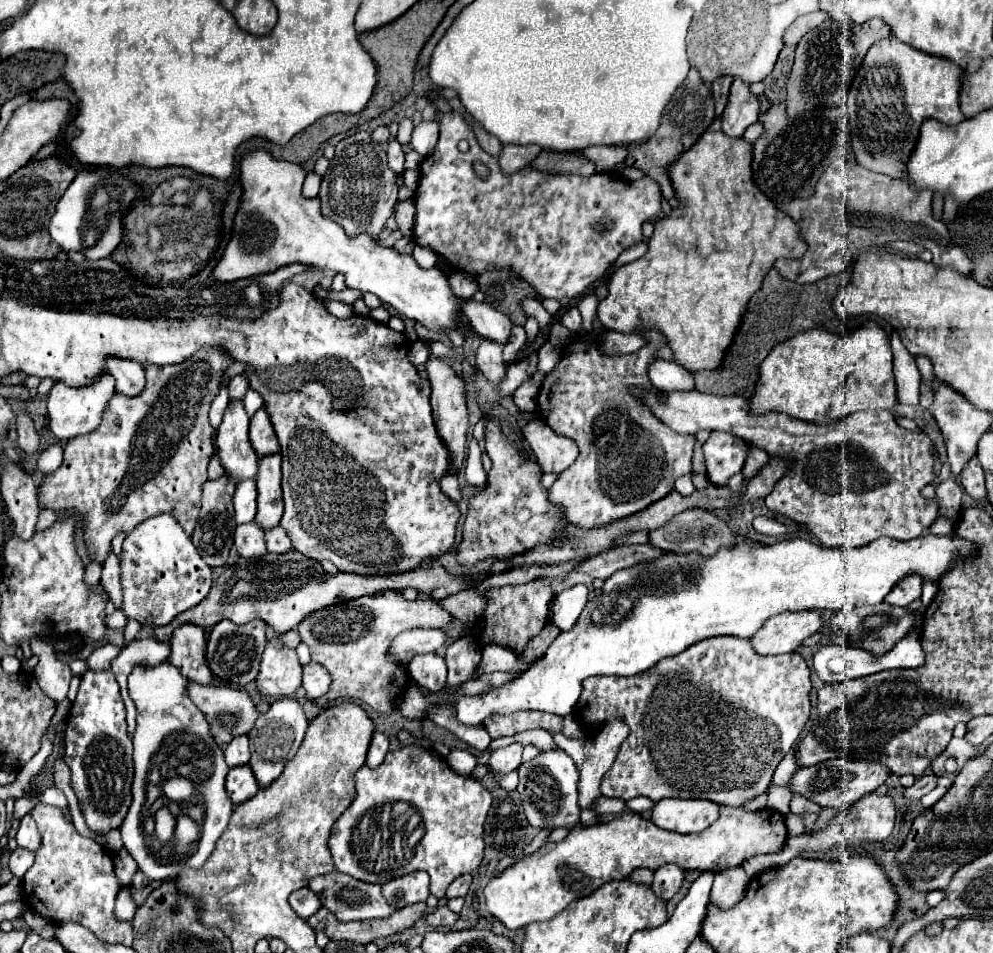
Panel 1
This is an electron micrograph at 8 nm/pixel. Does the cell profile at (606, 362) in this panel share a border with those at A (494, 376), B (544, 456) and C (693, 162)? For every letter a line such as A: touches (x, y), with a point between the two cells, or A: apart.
A: apart
B: touches (566, 437)
C: touches (659, 334)

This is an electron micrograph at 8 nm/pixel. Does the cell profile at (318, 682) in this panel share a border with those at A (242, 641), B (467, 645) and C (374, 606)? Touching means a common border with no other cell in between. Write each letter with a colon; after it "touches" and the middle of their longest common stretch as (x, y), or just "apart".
A: apart
B: apart
C: touches (330, 677)

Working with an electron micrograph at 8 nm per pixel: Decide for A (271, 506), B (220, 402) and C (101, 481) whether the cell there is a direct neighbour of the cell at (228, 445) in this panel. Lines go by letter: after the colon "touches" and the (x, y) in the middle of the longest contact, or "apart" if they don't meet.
A: touches (257, 468)
B: touches (223, 415)
C: touches (213, 441)

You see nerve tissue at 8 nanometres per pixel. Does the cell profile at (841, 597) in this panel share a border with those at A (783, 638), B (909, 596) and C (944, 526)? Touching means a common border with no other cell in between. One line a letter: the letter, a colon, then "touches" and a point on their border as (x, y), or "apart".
A: touches (784, 612)
B: touches (900, 580)
C: touches (939, 533)

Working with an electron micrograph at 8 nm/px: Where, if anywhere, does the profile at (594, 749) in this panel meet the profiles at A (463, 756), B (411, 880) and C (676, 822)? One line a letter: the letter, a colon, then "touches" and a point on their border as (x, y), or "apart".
A: apart
B: apart
C: apart

